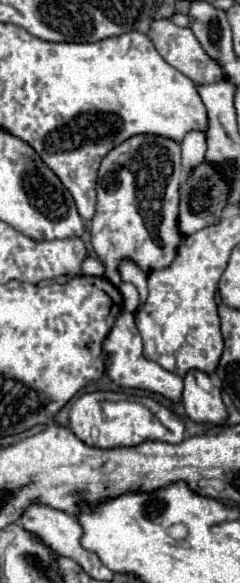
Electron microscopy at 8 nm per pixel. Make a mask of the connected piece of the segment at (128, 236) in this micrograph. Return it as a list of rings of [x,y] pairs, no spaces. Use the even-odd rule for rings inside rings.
[[[135,135],[107,153],[99,167],[97,211],[91,225],[91,245],[105,263],[105,277],[119,285],[119,261],[131,257],[151,273],[167,267],[181,243],[177,227],[179,183],[185,177],[181,165],[181,147],[163,137]]]

